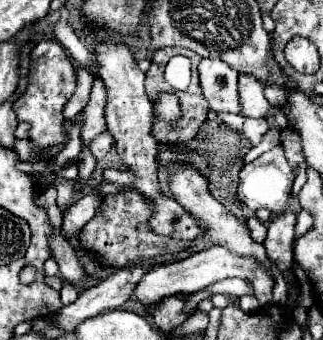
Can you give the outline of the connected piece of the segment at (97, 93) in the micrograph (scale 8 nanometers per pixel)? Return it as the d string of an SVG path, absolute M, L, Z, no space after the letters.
M95 79L91 89L91 99L85 107L85 123L81 129L83 145L89 145L101 131L105 131L105 87Z

